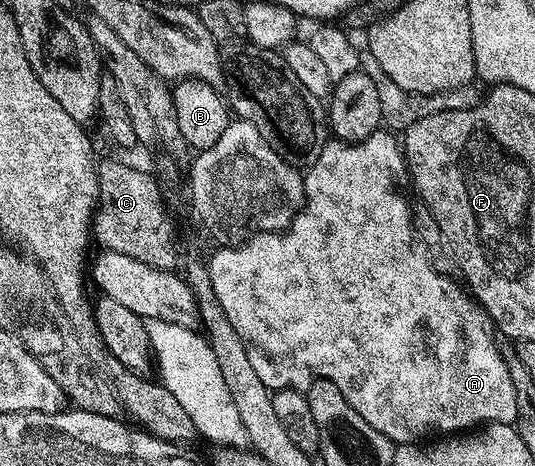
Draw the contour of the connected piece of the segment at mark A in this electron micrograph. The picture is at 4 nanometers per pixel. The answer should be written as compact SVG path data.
M387 129L375 130L366 140L351 144L339 140L325 141L318 160L303 175L304 205L286 230L253 234L248 241L238 246L213 249L212 259L209 257L206 265L210 272L210 284L214 284L214 296L218 296L218 304L222 304L226 320L230 320L234 332L238 332L243 340L246 356L250 356L254 372L269 390L275 392L300 388L311 378L330 380L342 388L342 396L350 400L350 408L354 408L354 412L358 412L358 416L362 416L370 428L378 428L378 432L382 432L382 436L394 444L416 444L429 436L452 436L457 432L471 431L481 424L515 423L518 400L514 396L514 380L510 378L510 368L501 354L501 347L492 339L492 319L459 281L456 283L454 279L439 274L420 251L413 207L408 207L407 200L396 187L396 177L403 175L405 170L401 143L397 135Z

